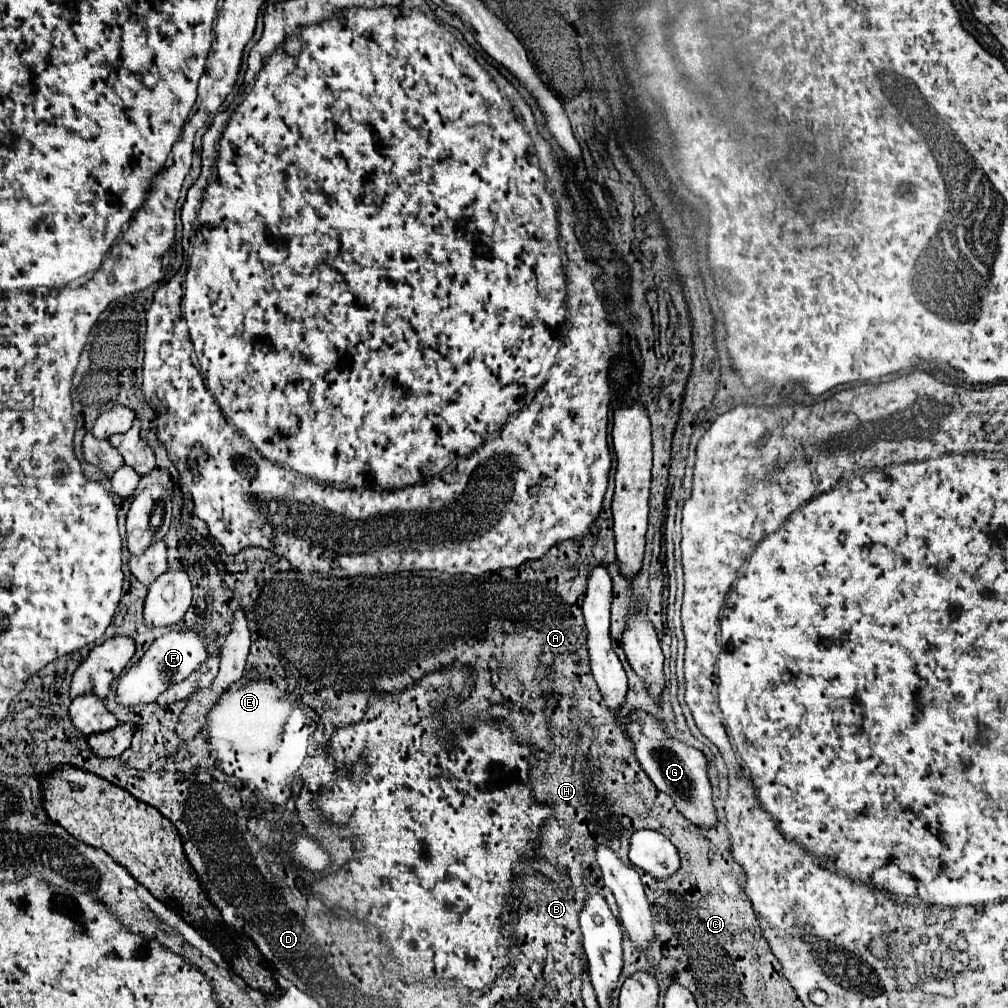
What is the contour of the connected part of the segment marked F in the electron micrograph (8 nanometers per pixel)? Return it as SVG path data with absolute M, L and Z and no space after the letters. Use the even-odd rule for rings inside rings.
M175 629L169 631L165 635L161 635L159 639L155 639L151 643L151 647L147 649L147 653L141 657L141 661L137 665L133 665L121 679L117 685L117 701L125 707L133 707L139 703L153 703L157 701L157 697L169 687L169 683L177 683L183 681L191 671L197 669L197 665L201 661L205 661L207 651L205 645L209 641L217 639L215 633L211 635L203 635L195 629Z

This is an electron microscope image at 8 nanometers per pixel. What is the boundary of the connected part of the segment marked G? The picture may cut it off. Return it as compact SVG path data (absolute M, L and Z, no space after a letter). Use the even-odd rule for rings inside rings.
M647 711L631 713L629 723L625 723L625 733L633 743L635 757L639 761L641 769L649 775L649 779L655 783L655 787L659 791L663 791L675 799L675 805L683 817L687 817L703 827L711 827L713 823L717 823L717 815L715 815L715 809L711 803L707 759L699 749L673 739L667 733L665 725Z

